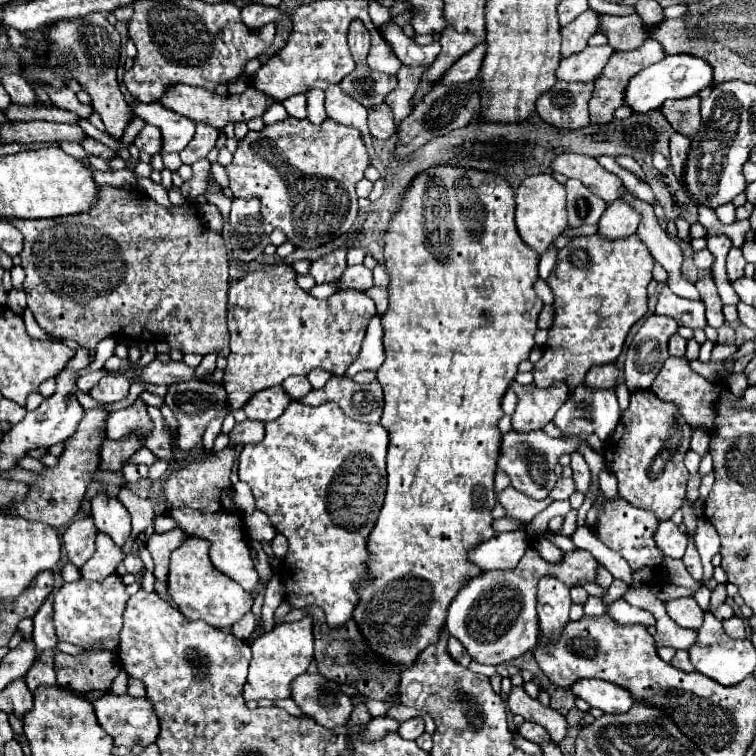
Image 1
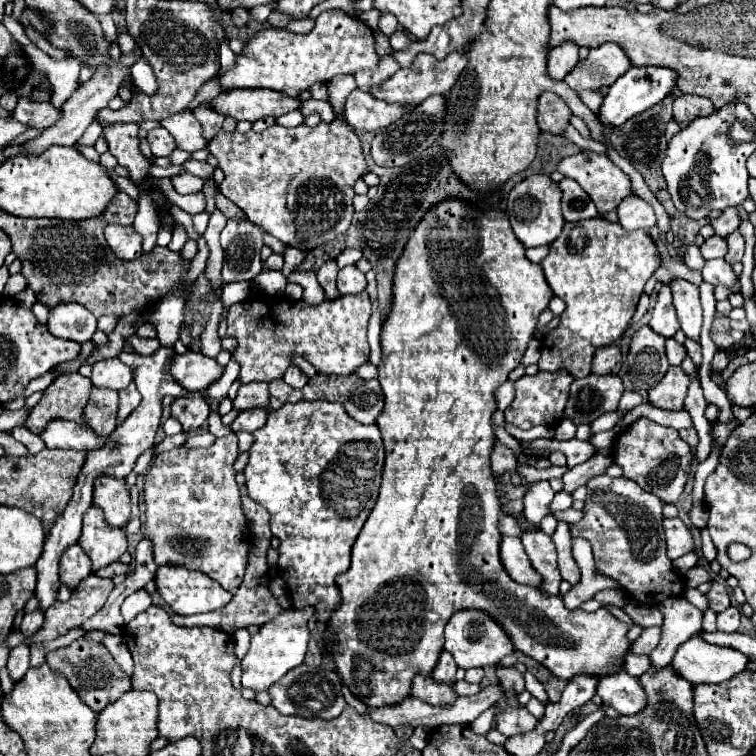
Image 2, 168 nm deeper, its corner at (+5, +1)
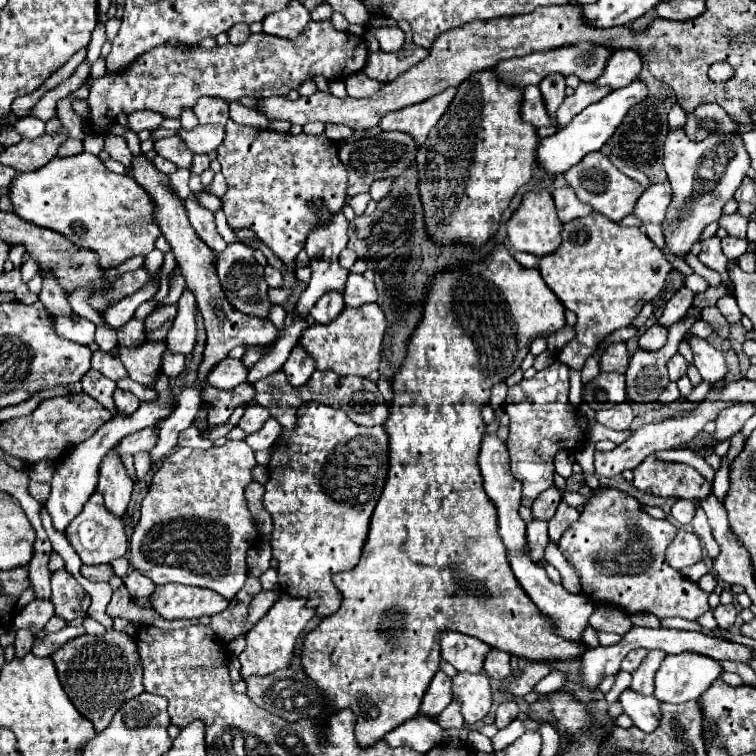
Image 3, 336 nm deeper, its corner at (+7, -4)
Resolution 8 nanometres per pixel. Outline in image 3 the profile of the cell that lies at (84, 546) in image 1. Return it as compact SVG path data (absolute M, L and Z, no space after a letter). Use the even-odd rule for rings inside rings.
M66 570L52 572L52 604L56 616L72 622L74 618L86 616L90 606L90 594L80 586L80 582Z

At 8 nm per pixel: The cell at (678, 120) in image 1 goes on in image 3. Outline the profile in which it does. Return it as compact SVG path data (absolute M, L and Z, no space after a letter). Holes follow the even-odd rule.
M700 104L696 110L688 112L684 132L690 140L700 142L710 134L730 134L736 132L736 122L716 104Z

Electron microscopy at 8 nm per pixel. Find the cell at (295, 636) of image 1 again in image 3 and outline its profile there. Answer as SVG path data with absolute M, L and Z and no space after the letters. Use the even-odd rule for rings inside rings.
M288 594L280 596L280 600L272 606L272 610L246 634L246 648L238 656L242 664L242 670L240 670L242 680L250 676L268 676L276 670L288 668L294 656L296 640L312 616L314 616L314 608L308 608L304 598L292 598Z

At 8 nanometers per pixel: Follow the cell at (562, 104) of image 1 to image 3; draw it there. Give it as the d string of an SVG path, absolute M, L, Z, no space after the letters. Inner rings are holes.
M538 86L524 88L524 100L522 100L522 118L536 128L540 126L552 126L552 118L544 106L544 98L540 94Z

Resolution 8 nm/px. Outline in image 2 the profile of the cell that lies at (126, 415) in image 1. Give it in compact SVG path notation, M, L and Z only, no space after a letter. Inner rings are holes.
M130 383L126 389L120 391L120 411L118 411L118 423L122 423L136 407L138 407L138 401L142 397L138 397L138 389L134 383Z

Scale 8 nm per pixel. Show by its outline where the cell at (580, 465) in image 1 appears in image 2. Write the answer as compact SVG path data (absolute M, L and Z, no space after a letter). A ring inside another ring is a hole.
M594 477L588 481L588 497L584 517L570 525L572 537L584 537L592 545L596 573L614 579L628 597L642 605L658 605L668 597L684 597L686 579L676 573L666 555L666 539L662 529L662 501L620 477Z

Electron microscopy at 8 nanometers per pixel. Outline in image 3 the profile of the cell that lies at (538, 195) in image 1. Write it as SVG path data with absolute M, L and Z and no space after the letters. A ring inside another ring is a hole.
M534 188L526 192L518 204L518 208L512 212L510 220L506 222L508 230L508 240L514 250L518 252L530 252L536 256L546 256L552 254L560 246L560 232L562 232L562 222L558 220L554 198L548 190L544 188Z

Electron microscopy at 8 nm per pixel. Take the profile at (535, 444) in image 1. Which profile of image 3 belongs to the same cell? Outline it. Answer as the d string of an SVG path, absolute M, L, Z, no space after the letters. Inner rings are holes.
M530 520L528 522L528 542L530 542L530 560L538 562L544 556L544 548L548 542L548 522L546 520Z

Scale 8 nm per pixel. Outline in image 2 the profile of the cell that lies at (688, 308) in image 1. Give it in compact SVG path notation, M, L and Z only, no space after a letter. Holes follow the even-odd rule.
M664 285L658 293L658 301L656 307L652 311L652 319L650 319L650 329L662 337L674 337L674 333L678 331L678 317L674 313L674 305L672 305L672 293L670 287Z

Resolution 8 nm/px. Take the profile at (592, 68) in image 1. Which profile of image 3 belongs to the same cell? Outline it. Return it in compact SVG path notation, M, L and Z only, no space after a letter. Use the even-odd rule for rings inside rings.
M616 50L612 58L608 58L608 66L604 66L604 74L592 82L594 86L606 86L610 90L624 88L632 80L638 78L642 70L642 60L634 50Z

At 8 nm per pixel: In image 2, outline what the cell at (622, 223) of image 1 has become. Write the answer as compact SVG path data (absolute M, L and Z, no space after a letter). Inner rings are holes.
M630 195L626 197L618 209L618 223L626 229L626 231L634 231L634 229L650 229L656 225L656 215L652 205L648 205L644 199L640 199L638 195Z

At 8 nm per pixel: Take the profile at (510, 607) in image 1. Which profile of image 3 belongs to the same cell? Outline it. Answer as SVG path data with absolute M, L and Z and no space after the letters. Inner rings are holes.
M452 630L442 632L440 646L442 646L442 658L450 662L458 672L482 672L484 658L492 650L478 638Z

